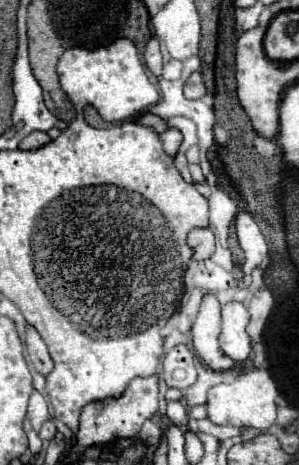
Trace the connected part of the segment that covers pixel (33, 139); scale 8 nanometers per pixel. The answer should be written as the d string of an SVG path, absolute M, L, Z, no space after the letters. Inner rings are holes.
M34 132L34 134L28 134L22 142L20 142L20 150L36 150L36 148L42 148L50 142L50 136L46 132Z

